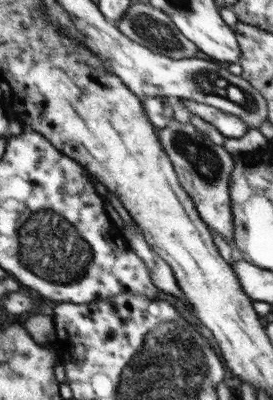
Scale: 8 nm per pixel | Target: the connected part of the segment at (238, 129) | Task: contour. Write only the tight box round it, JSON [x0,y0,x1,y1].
[179,99,249,139]

